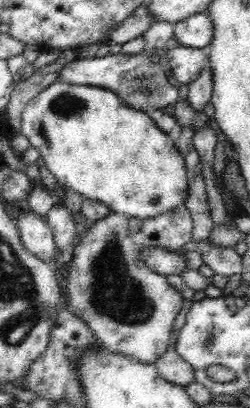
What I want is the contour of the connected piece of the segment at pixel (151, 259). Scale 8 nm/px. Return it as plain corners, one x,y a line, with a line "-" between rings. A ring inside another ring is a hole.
160,247
144,249
142,258
146,266
160,276
181,275
188,269
188,260
180,252
170,252

